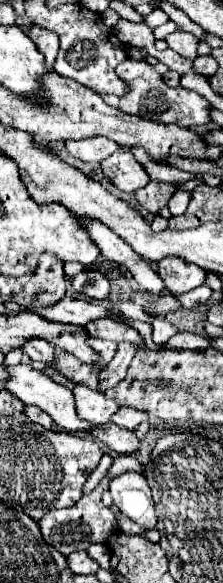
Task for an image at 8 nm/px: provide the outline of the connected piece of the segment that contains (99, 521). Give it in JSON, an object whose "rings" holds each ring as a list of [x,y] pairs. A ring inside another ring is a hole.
{"rings":[[[119,456],[115,458],[107,475],[99,486],[95,488],[95,492],[91,492],[91,496],[81,496],[81,500],[73,508],[63,508],[63,510],[51,510],[51,512],[47,512],[39,520],[39,526],[41,526],[45,542],[51,544],[53,548],[57,548],[65,556],[71,554],[71,552],[77,552],[77,550],[87,550],[89,548],[89,538],[91,538],[91,544],[105,544],[105,540],[109,540],[109,536],[117,530],[117,518],[101,502],[101,494],[103,494],[104,489],[109,488],[109,483],[112,479],[125,472],[135,471],[141,474],[145,473],[146,467],[134,460],[137,459],[132,456]]]}

